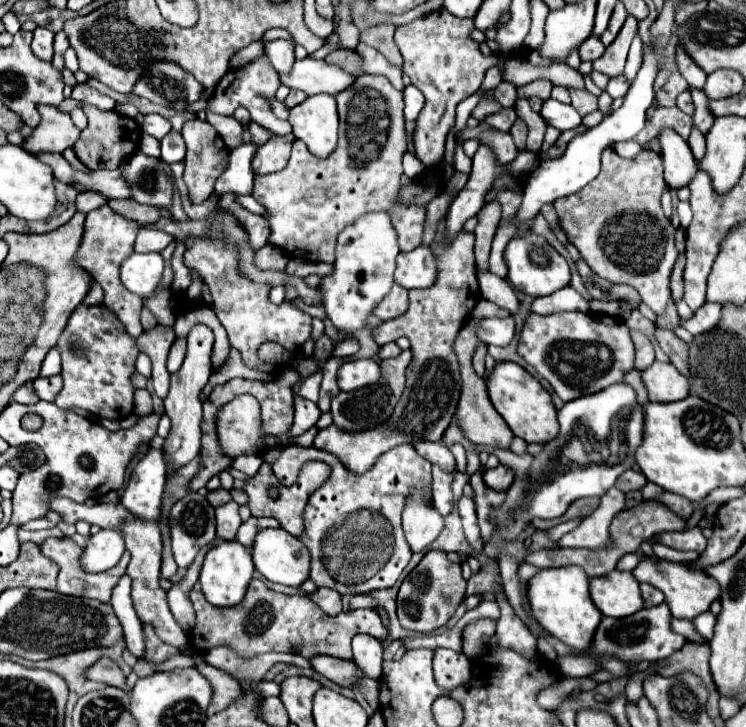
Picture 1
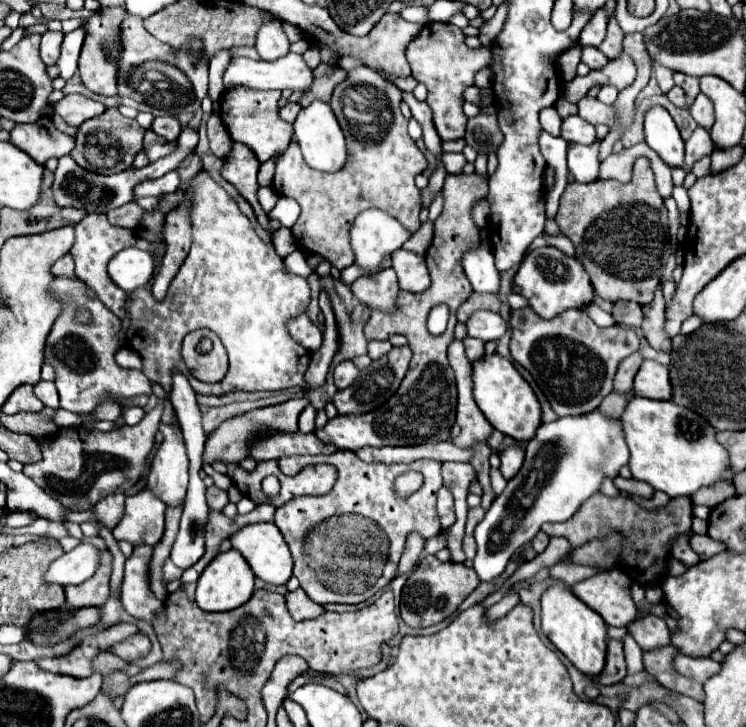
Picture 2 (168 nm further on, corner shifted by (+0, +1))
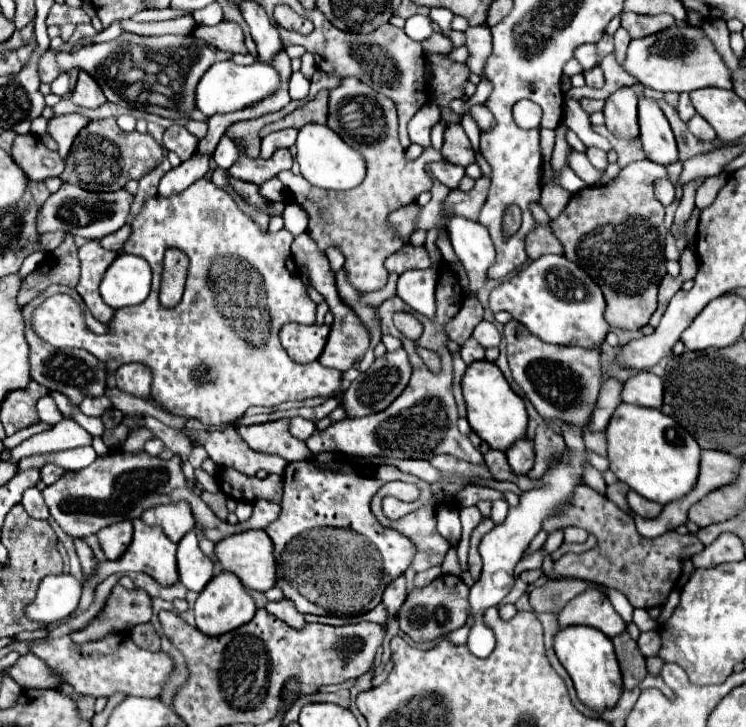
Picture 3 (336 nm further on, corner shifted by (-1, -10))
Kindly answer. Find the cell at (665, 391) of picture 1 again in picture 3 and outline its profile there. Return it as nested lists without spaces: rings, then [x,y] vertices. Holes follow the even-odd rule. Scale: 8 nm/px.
[[[640,371],[630,377],[622,387],[622,403],[634,403],[642,407],[662,407],[664,385],[662,379],[650,371]]]

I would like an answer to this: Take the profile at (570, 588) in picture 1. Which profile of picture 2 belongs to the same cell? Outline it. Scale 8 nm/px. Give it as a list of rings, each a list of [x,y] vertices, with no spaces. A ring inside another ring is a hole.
[[[563,582],[549,586],[541,596],[541,626],[545,636],[583,672],[597,674],[605,664],[607,650],[607,624],[597,612],[591,612],[587,604],[575,600],[575,594]]]

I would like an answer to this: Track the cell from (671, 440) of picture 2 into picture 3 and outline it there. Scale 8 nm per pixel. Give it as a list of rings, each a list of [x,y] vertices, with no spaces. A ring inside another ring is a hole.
[[[618,405],[606,429],[610,471],[632,491],[662,505],[684,497],[698,479],[702,449],[692,435],[658,409]]]

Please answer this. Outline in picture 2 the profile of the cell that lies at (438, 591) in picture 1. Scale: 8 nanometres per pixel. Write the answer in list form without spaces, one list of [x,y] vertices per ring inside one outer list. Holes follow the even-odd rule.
[[[425,556],[415,572],[407,578],[407,584],[401,594],[401,618],[411,628],[427,628],[433,624],[439,624],[441,620],[449,618],[459,604],[477,588],[473,568],[467,568],[465,564],[457,562],[439,562],[435,556]]]

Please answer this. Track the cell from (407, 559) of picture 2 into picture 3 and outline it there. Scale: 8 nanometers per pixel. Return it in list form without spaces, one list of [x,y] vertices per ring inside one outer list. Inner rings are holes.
[[[400,575],[398,579],[394,579],[394,581],[386,587],[386,591],[384,591],[384,595],[382,595],[382,605],[386,607],[388,617],[396,617],[396,615],[398,615],[398,611],[400,611],[404,599],[406,599],[406,581],[404,581],[404,577]]]

